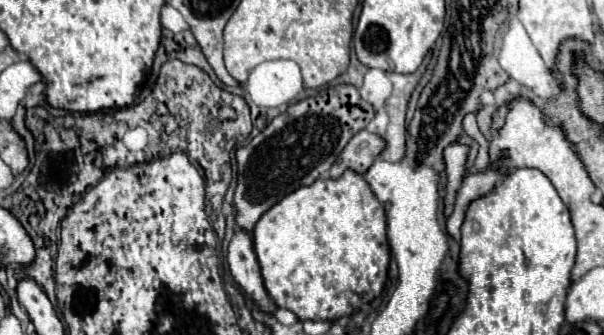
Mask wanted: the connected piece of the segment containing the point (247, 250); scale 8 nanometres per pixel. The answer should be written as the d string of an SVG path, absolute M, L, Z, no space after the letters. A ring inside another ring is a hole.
M238 230L234 234L228 248L228 270L234 282L244 290L248 300L252 300L266 314L276 312L276 306L270 302L264 282L262 282L260 266L258 266L254 246L252 246L252 234L244 230Z

